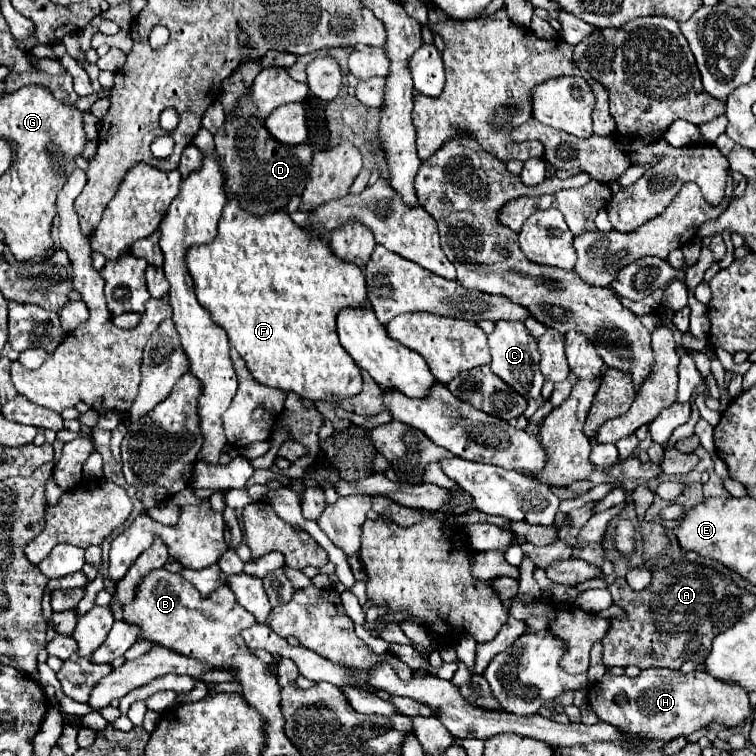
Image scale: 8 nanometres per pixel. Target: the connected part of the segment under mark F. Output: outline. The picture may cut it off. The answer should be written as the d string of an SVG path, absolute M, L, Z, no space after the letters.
M229 198L219 220L217 236L209 244L187 250L187 268L195 282L197 300L227 332L231 346L243 356L255 380L295 392L301 398L327 402L353 396L361 390L359 366L339 344L335 318L345 306L365 306L365 276L359 266L337 258L327 240L295 224L287 210L255 216L247 214L235 198Z

